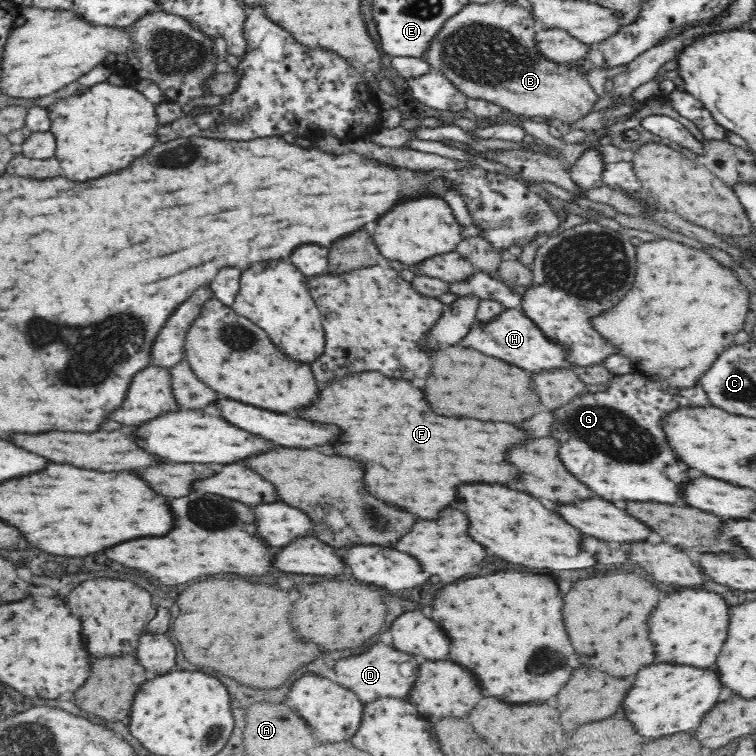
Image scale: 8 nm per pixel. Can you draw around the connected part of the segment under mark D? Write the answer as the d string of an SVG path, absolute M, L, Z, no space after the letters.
M382 642L374 644L368 652L360 654L360 656L350 656L340 660L334 666L334 672L338 676L338 684L352 690L364 704L374 702L378 698L404 698L408 696L408 692L414 686L416 680L416 670L418 664L412 656L404 656L402 652L396 652L390 646L384 646Z

